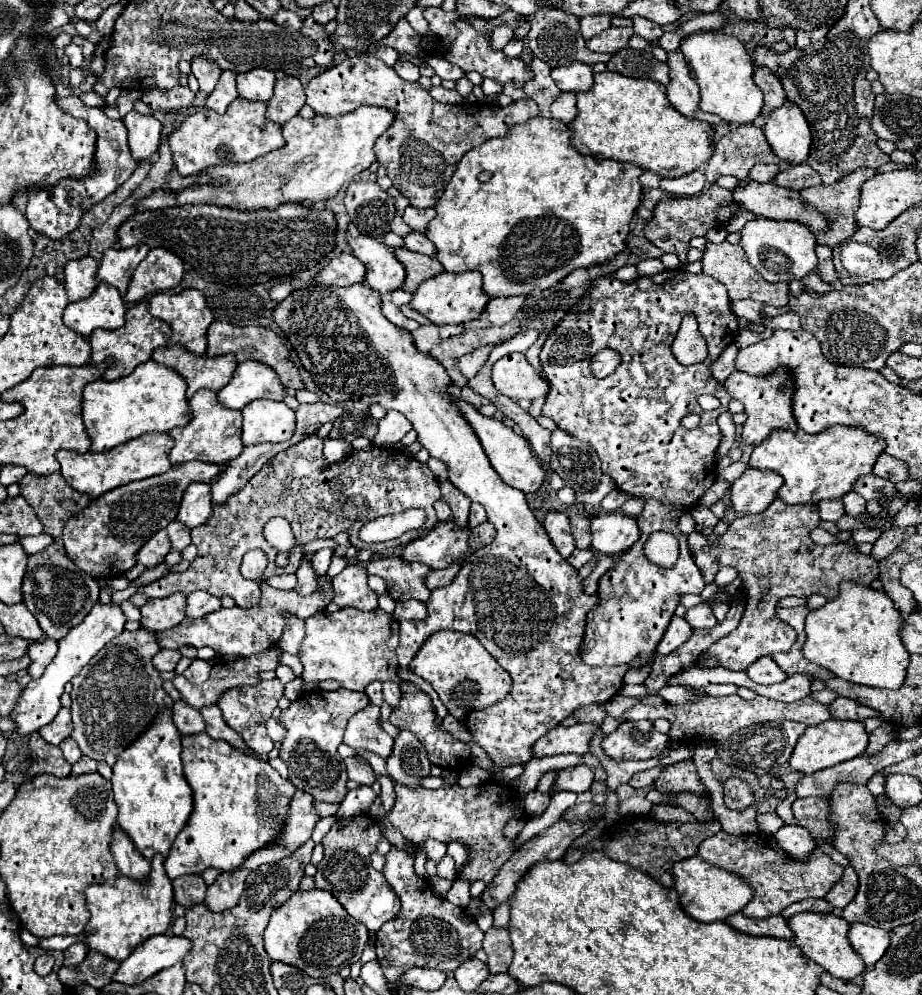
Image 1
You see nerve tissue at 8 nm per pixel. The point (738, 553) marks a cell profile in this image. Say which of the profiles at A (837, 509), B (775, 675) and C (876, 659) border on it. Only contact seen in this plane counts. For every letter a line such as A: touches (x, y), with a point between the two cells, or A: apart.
A: touches (818, 512)
B: touches (757, 659)
C: touches (844, 581)

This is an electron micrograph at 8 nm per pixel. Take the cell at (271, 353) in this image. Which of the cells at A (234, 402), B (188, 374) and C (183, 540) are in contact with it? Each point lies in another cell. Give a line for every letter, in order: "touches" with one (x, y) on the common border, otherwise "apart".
A: touches (269, 367)
B: touches (222, 355)
C: apart

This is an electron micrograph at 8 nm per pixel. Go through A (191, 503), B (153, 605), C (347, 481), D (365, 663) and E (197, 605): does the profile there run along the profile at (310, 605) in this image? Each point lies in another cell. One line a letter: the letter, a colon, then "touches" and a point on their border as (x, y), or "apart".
A: apart
B: touches (171, 627)
C: touches (256, 603)
D: touches (314, 613)
E: touches (205, 614)

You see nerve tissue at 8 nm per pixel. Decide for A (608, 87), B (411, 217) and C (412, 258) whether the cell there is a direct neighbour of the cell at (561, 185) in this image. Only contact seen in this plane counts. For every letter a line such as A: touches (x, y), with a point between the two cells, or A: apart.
A: touches (597, 156)
B: touches (431, 219)
C: touches (434, 275)

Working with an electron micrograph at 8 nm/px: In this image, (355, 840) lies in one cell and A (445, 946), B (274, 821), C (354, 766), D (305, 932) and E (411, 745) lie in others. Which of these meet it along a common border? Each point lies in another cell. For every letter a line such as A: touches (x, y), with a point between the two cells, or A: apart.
A: touches (397, 897)
B: apart
C: apart
D: touches (344, 909)
E: apart

